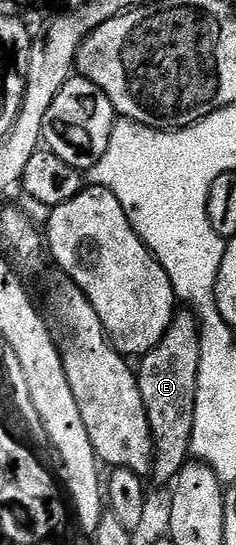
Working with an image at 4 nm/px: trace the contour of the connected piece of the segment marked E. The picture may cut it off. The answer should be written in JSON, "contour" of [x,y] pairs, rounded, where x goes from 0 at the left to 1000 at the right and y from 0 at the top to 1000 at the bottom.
{"contour":[[[771,567],[742,576],[737,585],[712,596],[695,618],[644,642],[602,653],[581,692],[593,706],[593,728],[610,728],[610,750],[627,758],[627,780],[636,800],[653,811],[653,862],[644,879],[669,886],[733,888],[754,877],[763,861],[809,840],[805,811],[814,809],[814,787],[822,785],[822,745],[831,743],[831,706],[847,684],[847,611],[839,609],[839,585],[818,571]]]}

